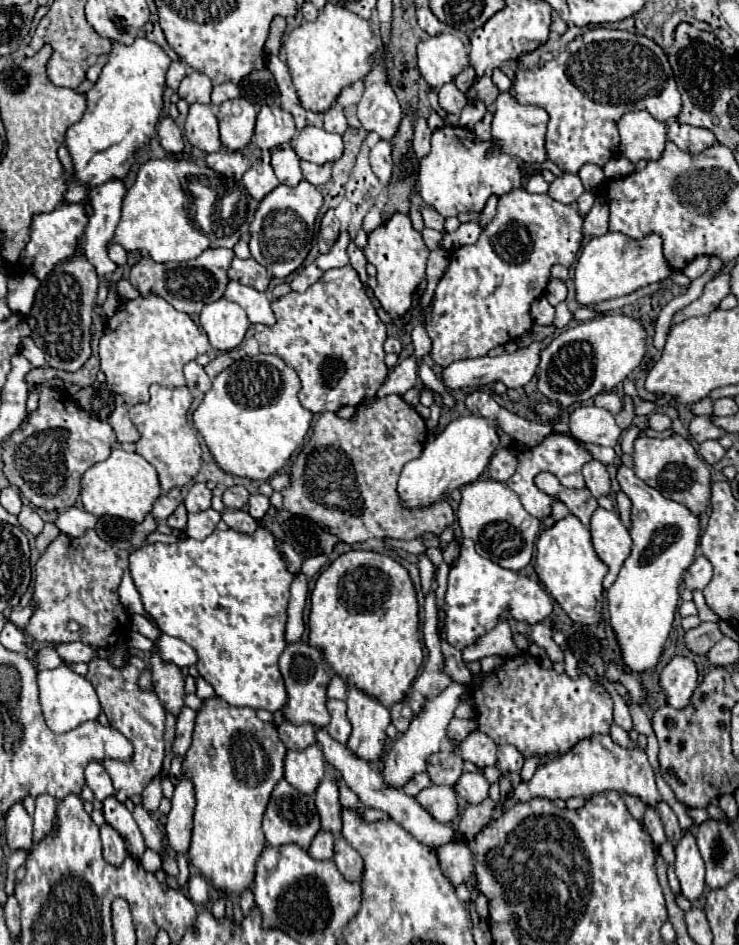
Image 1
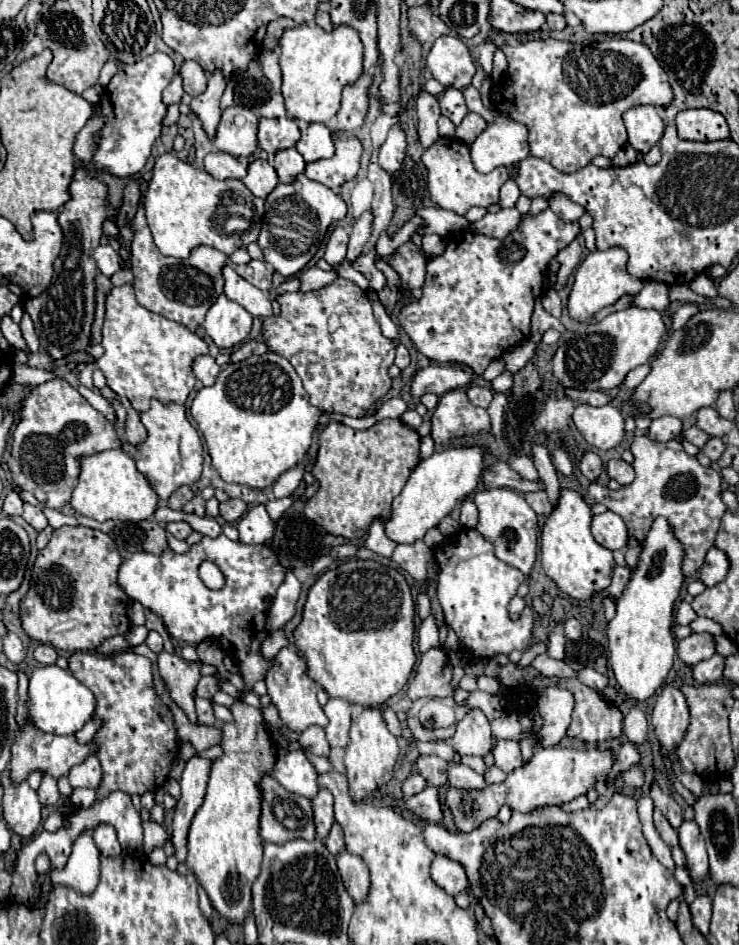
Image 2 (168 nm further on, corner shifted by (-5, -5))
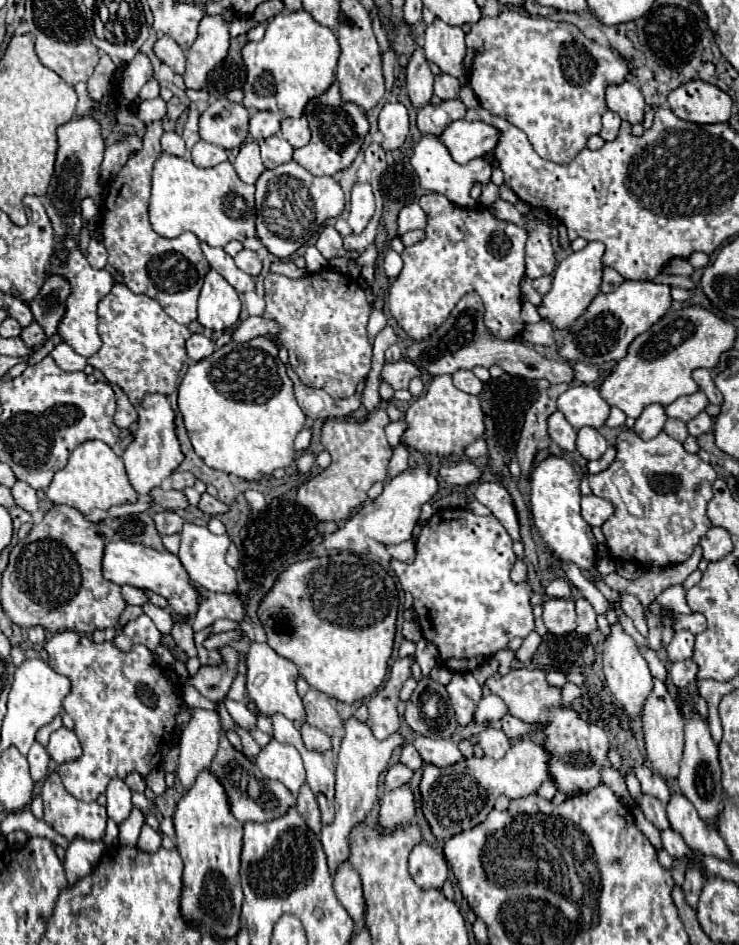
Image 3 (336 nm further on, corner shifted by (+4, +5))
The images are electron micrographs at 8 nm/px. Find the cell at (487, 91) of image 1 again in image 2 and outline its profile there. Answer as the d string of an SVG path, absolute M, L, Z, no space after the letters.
M453 34L435 40L425 64L437 82L441 82L445 88L457 90L469 86L471 78L477 72L469 48L459 36Z

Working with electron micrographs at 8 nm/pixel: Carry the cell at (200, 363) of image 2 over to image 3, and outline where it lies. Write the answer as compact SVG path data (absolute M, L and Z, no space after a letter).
M192 334L192 336L186 340L186 352L188 352L188 356L190 356L194 362L210 356L210 354L214 352L214 348L216 348L216 346L214 346L214 340L208 338L206 334Z

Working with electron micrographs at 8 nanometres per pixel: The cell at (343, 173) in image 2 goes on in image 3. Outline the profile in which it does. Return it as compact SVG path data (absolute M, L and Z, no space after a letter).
M334 82L324 94L308 102L304 116L308 120L312 138L306 146L294 150L294 160L316 176L334 176L336 172L348 168L358 156L364 144L364 136L370 130L366 112L360 106L354 106L354 102L342 102L340 88Z

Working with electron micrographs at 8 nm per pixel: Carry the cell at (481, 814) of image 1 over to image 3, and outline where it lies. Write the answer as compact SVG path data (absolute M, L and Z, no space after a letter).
M520 738L514 740L506 756L500 760L494 760L490 756L472 756L448 768L426 764L420 780L420 796L424 816L436 840L444 842L454 834L460 834L462 830L470 830L476 824L484 822L500 794L508 798L524 798L528 794L534 794L542 782L550 780L548 758L550 756L542 744L530 738Z

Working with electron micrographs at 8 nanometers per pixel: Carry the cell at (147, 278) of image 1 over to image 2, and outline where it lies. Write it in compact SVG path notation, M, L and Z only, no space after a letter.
M143 200L137 216L133 218L133 230L135 230L135 238L131 244L131 268L135 276L133 288L135 288L137 302L147 310L157 312L169 320L175 320L195 332L197 326L203 324L211 304L215 304L215 300L223 294L223 284L225 284L223 268L231 264L229 256L209 246L195 248L187 260L163 256L153 244L153 238L143 214Z

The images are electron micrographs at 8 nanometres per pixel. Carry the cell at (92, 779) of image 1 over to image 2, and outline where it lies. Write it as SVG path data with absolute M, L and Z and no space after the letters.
M89 756L83 764L71 768L69 772L69 782L73 788L99 788L101 778L103 772L97 756Z

